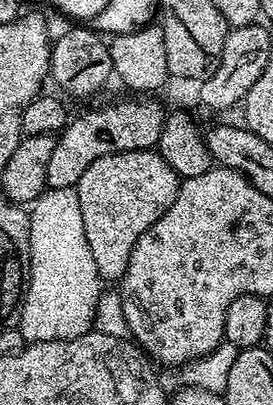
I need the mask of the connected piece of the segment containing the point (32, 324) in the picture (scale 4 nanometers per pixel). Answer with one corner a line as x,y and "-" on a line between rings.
45,188
31,202
28,218
30,267
26,271
26,288
18,310
18,328
22,331
25,342
65,341
93,332
98,299
102,292
102,278
94,263
94,255
90,255
90,243
86,243
86,230
82,227
82,207
78,207
75,188

